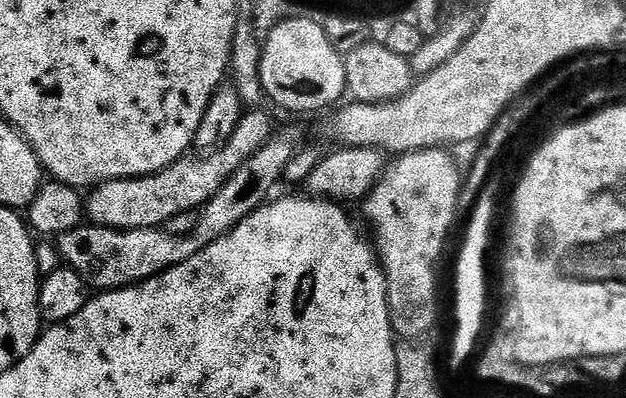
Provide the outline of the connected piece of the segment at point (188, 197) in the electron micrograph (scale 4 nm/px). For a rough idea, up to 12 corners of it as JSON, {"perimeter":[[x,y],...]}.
{"perimeter":[[261,110],[202,160],[108,180],[87,196],[98,228],[161,228],[197,212],[274,135]]}

